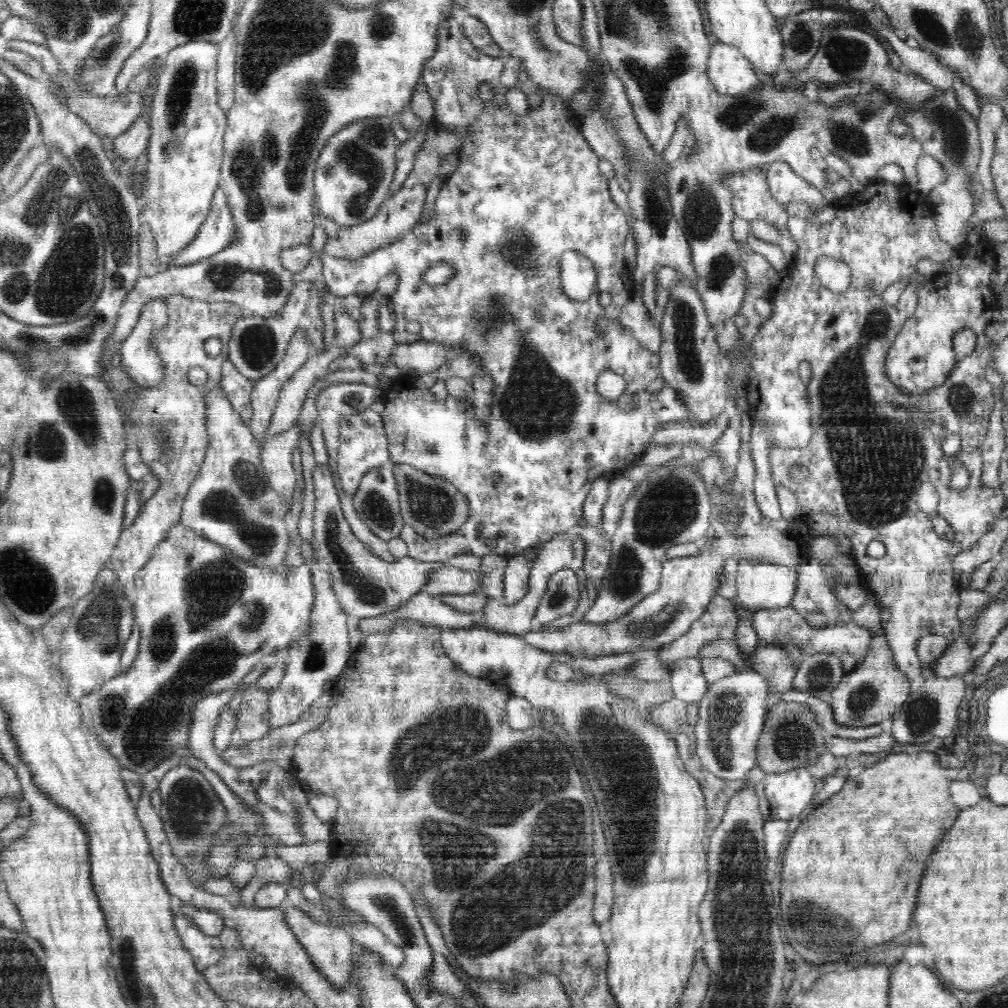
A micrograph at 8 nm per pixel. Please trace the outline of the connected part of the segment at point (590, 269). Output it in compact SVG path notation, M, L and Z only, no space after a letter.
M566 250L560 259L559 271L561 289L572 300L588 300L596 290L596 269L587 256Z

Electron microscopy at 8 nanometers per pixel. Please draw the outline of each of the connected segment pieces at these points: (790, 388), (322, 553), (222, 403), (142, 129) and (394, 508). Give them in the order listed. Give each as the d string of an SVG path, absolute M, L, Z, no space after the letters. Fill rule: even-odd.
M754 167L748 168L748 170L744 170L744 172L734 172L734 174L729 177L724 177L721 183L732 192L731 203L735 216L744 218L744 220L748 220L750 223L752 220L758 219L766 221L769 225L774 225L780 233L787 227L790 231L790 236L793 237L797 246L794 258L792 258L792 261L787 265L787 274L789 274L791 280L790 284L788 288L783 291L771 293L772 314L770 318L761 322L757 333L751 341L751 352L753 352L754 360L751 362L752 370L750 370L750 373L747 375L745 386L751 417L753 420L757 420L758 423L766 423L766 427L768 427L766 431L770 433L770 439L772 439L772 445L774 445L770 449L768 457L773 481L776 485L788 487L795 494L796 499L798 499L798 505L800 505L800 509L803 510L803 514L798 520L806 520L808 516L816 515L820 512L828 512L838 519L840 528L842 528L842 531L844 531L844 534L852 543L852 554L853 558L855 558L854 562L857 568L862 568L862 570L868 574L868 586L875 592L877 604L881 607L882 627L892 654L894 655L893 665L902 671L911 681L916 680L916 678L920 678L920 675L924 674L916 652L916 645L919 638L931 634L941 634L951 642L961 636L961 624L963 621L958 618L957 606L960 604L962 588L960 583L956 582L955 577L952 576L954 572L954 569L952 569L954 556L972 548L972 546L982 538L982 535L986 534L986 532L990 532L994 524L1000 519L998 516L1001 515L1004 504L1006 504L1006 497L1002 494L1000 487L987 488L986 486L982 486L981 483L983 456L980 448L988 432L989 414L995 407L992 386L986 380L986 369L989 361L991 361L992 345L990 339L984 334L984 330L986 330L986 326L993 322L992 312L998 307L997 296L990 286L990 276L998 269L996 256L994 256L992 250L988 250L986 246L983 248L979 244L972 246L967 245L960 248L962 259L960 267L953 273L943 273L942 283L932 285L929 282L924 284L918 282L918 279L916 279L916 264L918 264L918 260L930 258L930 260L934 260L934 262L944 263L952 256L954 248L947 242L944 242L936 230L936 221L933 217L933 207L930 203L930 199L924 195L920 195L920 191L917 191L916 187L913 186L891 184L890 182L881 180L873 181L868 186L862 187L862 194L860 194L860 200L858 200L856 208L840 209L837 211L836 217L832 222L818 225L809 221L813 212L820 209L817 208L817 206L808 204L805 200L799 200L798 202L788 204L785 209L772 198L764 167ZM820 256L831 256L832 258L848 263L851 270L852 282L850 282L850 286L846 292L834 293L822 286L821 280L815 272L816 262L818 262ZM900 278L907 278L909 281L900 295L900 300L898 300L894 306L890 306L882 300L882 292L884 292L888 286L892 286L894 282L898 282ZM961 328L971 328L977 336L977 344L969 355L965 355L962 360L958 361L952 346L952 339ZM802 361L808 361L812 367L812 378L810 378L808 386L800 380L799 376L799 364ZM954 434L960 436L961 447L953 457L949 457L944 455L944 451L942 451L942 442L944 442L948 436ZM956 464L961 464L969 474L969 491L952 490L952 487L950 487L950 478L952 478L952 474L954 474L954 466L956 466ZM794 465L807 467L808 478L806 478L806 482L800 482L800 484L798 484L795 480L789 478L789 468ZM924 481L932 483L938 491L938 515L944 517L944 520L947 521L949 526L953 527L954 538L951 541L947 541L943 537L936 535L932 527L933 516L922 512L920 507L916 505L915 492ZM872 540L878 540L878 542L882 542L886 547L885 554L881 558L870 557L868 553L866 553L868 544L870 544Z
M317 464L312 471L312 480L314 485L314 497L316 497L316 504L314 504L313 512L313 540L312 545L316 548L316 556L320 558L321 562L328 569L332 577L332 588L336 593L338 602L342 606L343 611L349 615L357 616L358 618L368 618L371 616L378 616L384 613L396 610L403 602L406 602L411 596L417 592L423 591L423 586L429 579L431 572L438 567L444 565L440 564L392 564L382 560L379 556L372 554L365 544L356 538L356 535L351 531L350 525L346 522L344 514L342 513L342 506L335 490L333 483L333 476L329 465Z
M220 386L206 396L206 425L208 448L200 472L186 493L180 523L226 547L248 563L265 569L284 568L288 550L288 529L284 516L288 509L281 504L278 492L270 486L259 455L262 450L260 443L254 439L250 428L234 410Z
M142 112L126 132L115 136L110 142L113 156L127 161L137 159L145 153L151 136L150 120L151 114Z
M393 464L387 467L371 468L363 476L352 498L356 513L378 538L392 540L401 536L405 522L399 506L398 485L394 476Z

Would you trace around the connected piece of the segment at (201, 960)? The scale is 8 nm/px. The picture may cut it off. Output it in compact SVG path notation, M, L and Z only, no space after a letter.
M189 916L175 917L174 923L184 948L191 952L199 971L218 964L220 958L226 956L226 949L220 939L200 931Z

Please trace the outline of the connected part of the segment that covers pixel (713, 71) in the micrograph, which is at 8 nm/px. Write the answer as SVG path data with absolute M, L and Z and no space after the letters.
M720 41L711 46L707 75L716 92L728 96L756 90L761 87L763 78L735 46Z

